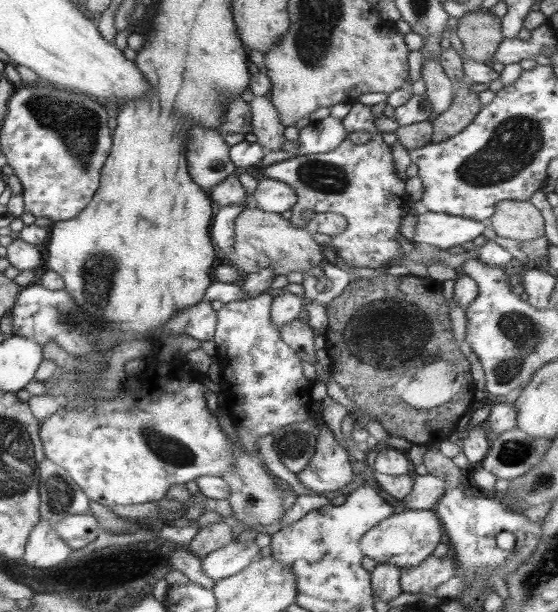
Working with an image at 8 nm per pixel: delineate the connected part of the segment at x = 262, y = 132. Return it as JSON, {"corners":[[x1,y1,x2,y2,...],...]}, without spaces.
{"corners":[[254,97,249,103,249,111,250,132,256,137,255,142,265,152,282,149,284,127,277,120,277,110,271,106,269,97]]}

